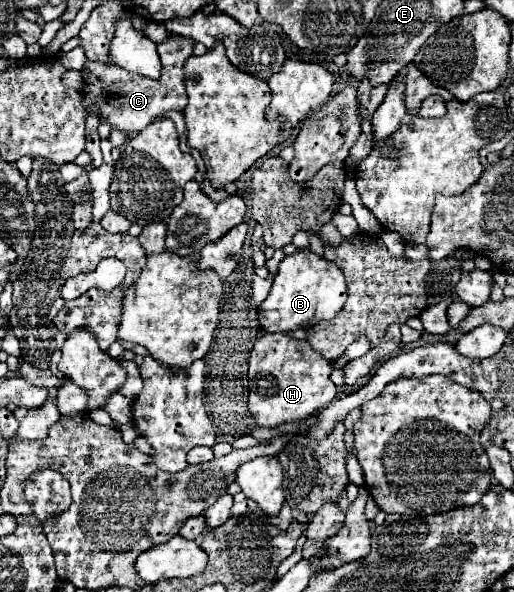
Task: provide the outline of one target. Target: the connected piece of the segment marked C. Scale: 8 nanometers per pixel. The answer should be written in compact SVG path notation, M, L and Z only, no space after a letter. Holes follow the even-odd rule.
M172 36L166 42L158 44L158 54L162 60L162 78L160 80L150 80L142 78L138 74L130 74L118 66L102 66L102 62L86 62L82 68L82 78L84 78L84 104L90 112L100 114L100 118L108 118L112 128L124 130L128 134L138 134L144 130L156 116L162 116L168 110L182 112L188 98L186 98L186 88L184 88L184 62L190 58L194 52L194 40L192 38L182 38L182 36ZM108 104L116 104L116 110L110 110Z

